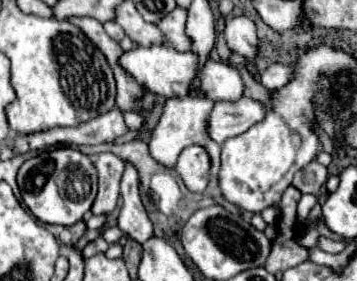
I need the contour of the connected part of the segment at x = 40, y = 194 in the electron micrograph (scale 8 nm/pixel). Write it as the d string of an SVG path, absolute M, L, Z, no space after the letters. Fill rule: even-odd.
M61 147L49 153L45 151L33 159L27 159L17 173L17 185L21 189L25 205L39 221L69 227L81 221L95 201L97 169L91 163L91 159L81 151L71 147Z

